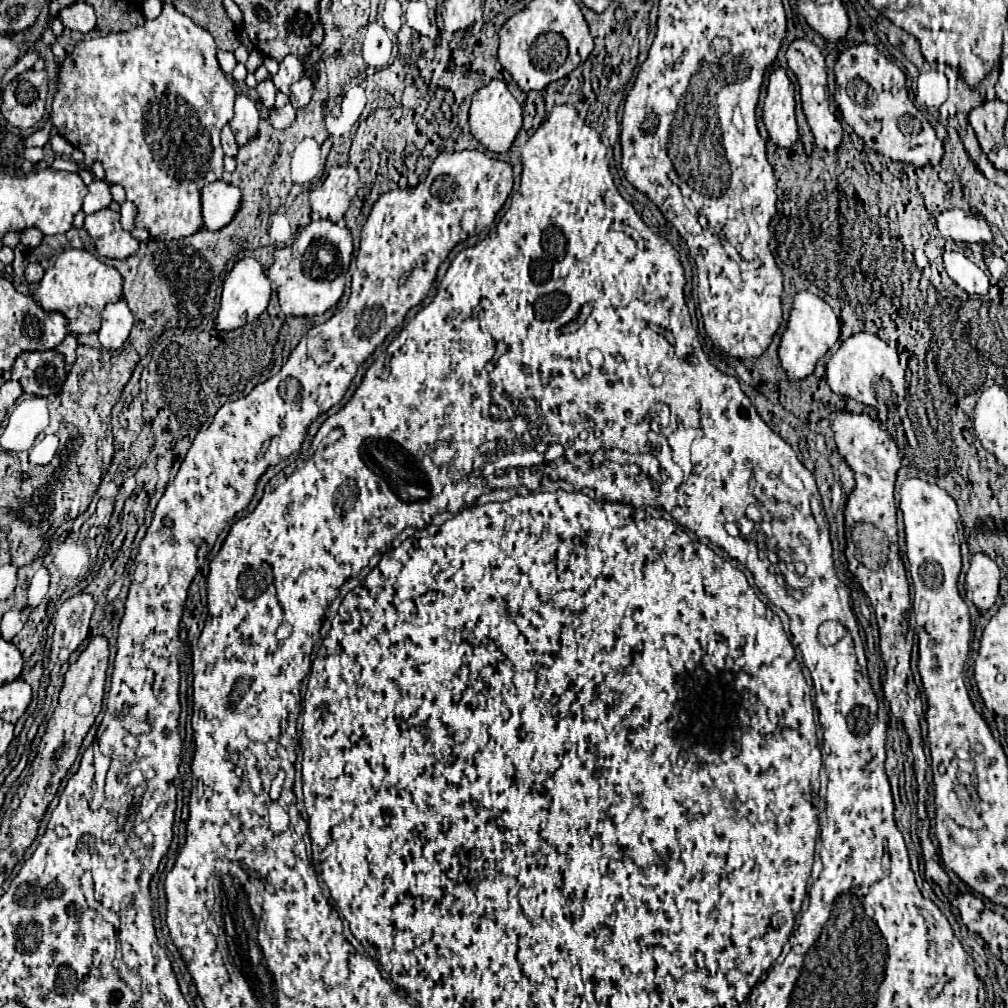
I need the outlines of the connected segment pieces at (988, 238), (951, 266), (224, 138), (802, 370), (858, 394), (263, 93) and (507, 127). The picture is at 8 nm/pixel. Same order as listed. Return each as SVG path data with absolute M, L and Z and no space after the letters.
M947 210L935 218L935 226L945 238L953 238L955 242L959 240L967 244L991 244L993 242L993 232L987 220L979 214L971 214L963 210Z
M945 252L943 260L945 260L945 270L947 270L949 278L961 290L965 290L969 296L985 296L987 294L989 278L975 262L965 258L963 252Z
M225 126L221 130L221 146L223 146L225 156L235 156L237 154L237 142L235 142L235 136L233 136L229 126Z
M803 290L795 296L791 318L781 336L781 344L779 344L781 366L785 368L789 380L803 380L809 374L813 374L817 362L839 340L839 334L841 334L839 328L841 328L839 318L835 316L835 312L829 308L827 302L823 302L821 298L817 298L815 294L811 294L807 290Z
M865 332L847 338L831 356L831 360L827 362L827 382L835 394L853 398L885 412L893 412L907 394L905 372L899 364L897 350L887 346L879 336Z
M267 78L267 80L259 82L259 84L257 84L257 92L259 92L259 98L261 98L261 102L265 104L265 108L273 108L273 104L275 104L275 94L277 94L277 90L275 90L275 86L273 86L273 80Z
M491 80L487 86L477 90L473 94L471 110L469 110L469 126L471 134L491 152L507 152L509 146L513 144L517 132L521 130L521 106L515 100L515 96L507 90L507 84L503 80Z

